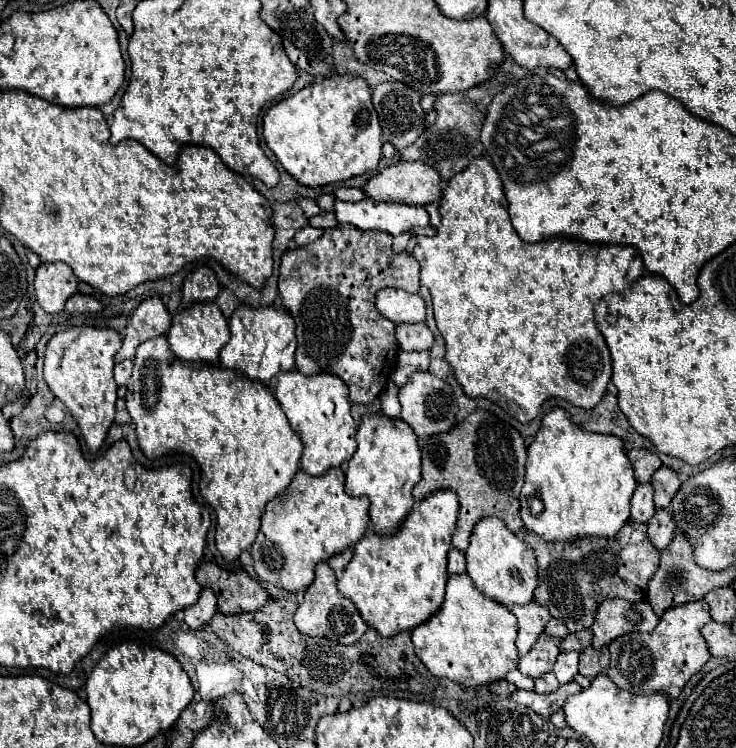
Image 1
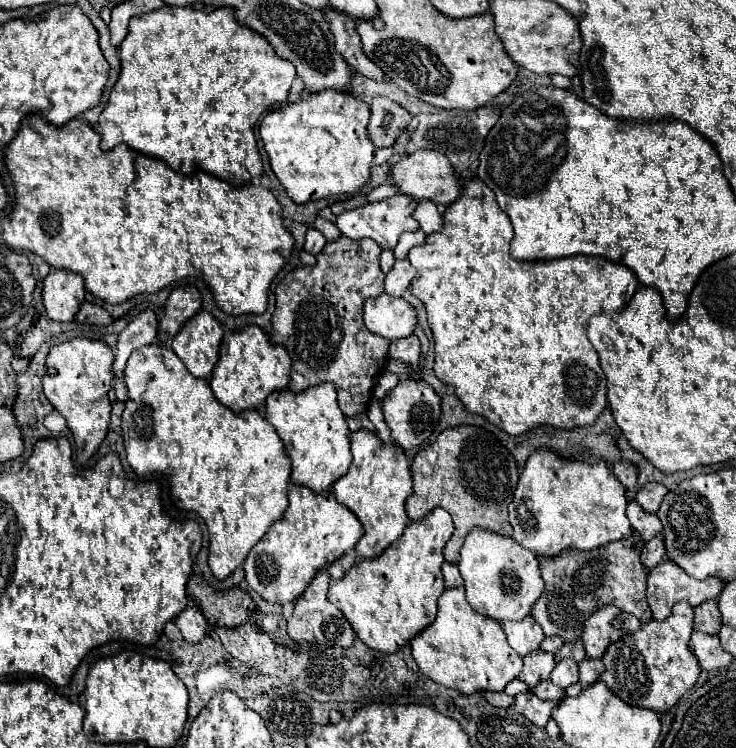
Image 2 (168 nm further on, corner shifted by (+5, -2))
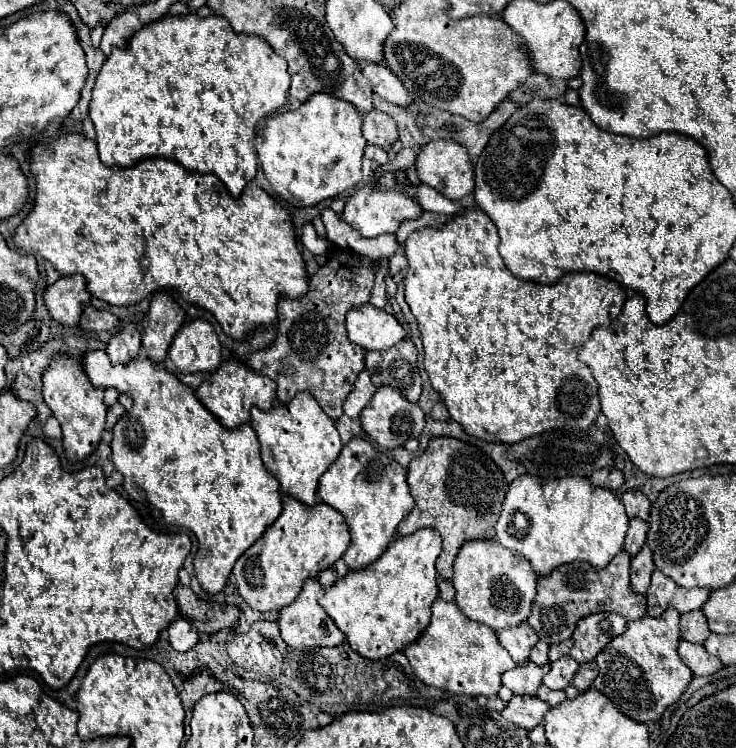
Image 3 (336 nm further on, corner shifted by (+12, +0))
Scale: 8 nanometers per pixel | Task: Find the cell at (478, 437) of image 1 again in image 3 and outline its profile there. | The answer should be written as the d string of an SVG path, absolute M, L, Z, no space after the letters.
M434 437L434 439L430 439L426 451L410 461L408 485L410 485L410 493L416 501L416 507L398 525L398 535L410 535L410 533L424 529L424 527L432 527L434 531L438 531L444 545L442 545L442 553L436 562L436 570L442 579L450 581L454 559L458 555L458 549L466 541L494 539L494 533L496 533L494 525L500 517L500 507L502 507L504 495L506 495L504 477L502 477L500 469L496 469L496 465L492 465L492 461L488 461L488 457L484 457L484 453L480 453L480 449L476 449L474 445L456 441L452 437L448 437L448 439L446 437Z

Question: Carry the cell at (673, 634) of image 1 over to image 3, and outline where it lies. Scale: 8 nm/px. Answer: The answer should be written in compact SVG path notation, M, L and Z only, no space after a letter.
M668 607L660 617L644 615L642 619L628 623L626 631L614 637L596 657L600 673L594 687L634 721L658 721L664 709L680 699L692 679L692 673L688 673L688 667L678 657L678 621L680 613L672 607Z

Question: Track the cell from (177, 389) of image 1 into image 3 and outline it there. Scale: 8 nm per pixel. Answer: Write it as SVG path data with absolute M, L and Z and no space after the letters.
M96 349L96 351L86 351L86 353L82 353L82 355L80 355L80 361L82 361L82 371L86 373L86 377L90 379L90 383L92 383L94 387L114 387L114 389L118 389L118 393L128 393L128 395L132 395L132 399L134 399L134 407L132 407L130 411L126 411L126 413L120 417L120 421L114 425L114 429L112 429L112 443L110 443L110 447L112 447L112 463L114 463L114 467L124 475L124 481L122 481L124 491L126 491L130 500L146 503L152 517L158 524L188 527L190 531L194 531L199 545L198 552L194 557L195 576L198 577L198 581L200 581L200 585L202 585L202 589L204 589L206 593L212 593L212 595L214 595L214 593L222 591L224 585L226 585L226 581L228 581L228 575L232 573L232 567L234 567L236 559L238 559L256 539L260 539L262 533L264 533L264 531L280 517L280 513L282 513L278 481L276 481L276 477L272 477L268 471L264 471L264 463L262 463L262 459L260 459L260 445L258 445L258 441L256 441L254 429L252 429L250 425L242 425L240 429L232 429L232 431L230 431L230 429L222 429L222 425L216 421L216 417L212 417L212 415L200 405L200 401L196 401L196 395L194 395L194 391L192 391L190 387L186 387L184 383L180 383L180 381L178 381L168 369L164 369L162 365L156 365L156 363L148 361L148 357L144 357L144 355L138 357L136 361L132 361L132 365L126 365L126 367L124 367L124 365L114 365L114 363L110 363L106 351Z

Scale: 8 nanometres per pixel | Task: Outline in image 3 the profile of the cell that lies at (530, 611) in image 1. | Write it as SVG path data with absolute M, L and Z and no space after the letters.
M530 625L504 629L498 635L500 635L500 645L508 649L514 663L528 661L528 655L532 651L532 647L538 643L538 635L530 629Z

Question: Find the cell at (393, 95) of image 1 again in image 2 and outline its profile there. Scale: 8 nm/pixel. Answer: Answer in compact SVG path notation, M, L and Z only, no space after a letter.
M373 97L371 101L371 121L367 125L369 137L375 147L391 147L397 137L407 131L411 123L411 113L389 97Z

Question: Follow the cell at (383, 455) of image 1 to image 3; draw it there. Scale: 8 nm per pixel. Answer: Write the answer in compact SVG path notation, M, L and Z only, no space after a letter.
M358 437L342 447L340 457L334 465L330 465L328 473L320 477L318 497L322 503L334 507L348 525L352 539L342 559L352 571L364 569L386 551L388 543L396 535L398 523L414 507L414 499L406 483L406 471L392 457L386 457L382 451Z

